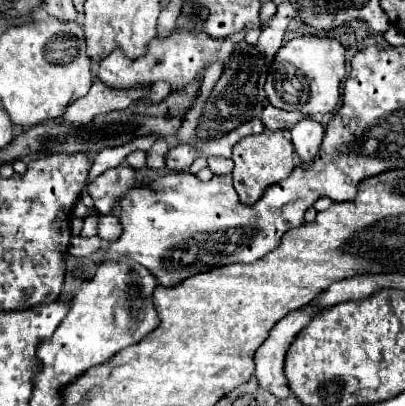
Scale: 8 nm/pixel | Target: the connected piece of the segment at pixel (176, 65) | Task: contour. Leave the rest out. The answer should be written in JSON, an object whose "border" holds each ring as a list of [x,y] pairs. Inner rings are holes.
{"border":[[[175,31],[171,37],[159,41],[155,39],[149,49],[147,49],[147,57],[141,57],[139,61],[125,61],[123,53],[111,53],[111,57],[107,57],[107,61],[103,61],[103,65],[99,65],[99,81],[107,83],[109,87],[115,89],[127,89],[133,85],[153,85],[155,81],[163,79],[169,81],[173,89],[179,89],[187,83],[191,83],[197,75],[201,75],[203,67],[207,67],[209,61],[215,59],[223,59],[227,61],[235,47],[237,41],[241,41],[245,37],[245,33],[233,33],[227,39],[211,39],[207,33],[189,33],[189,31]]]}

